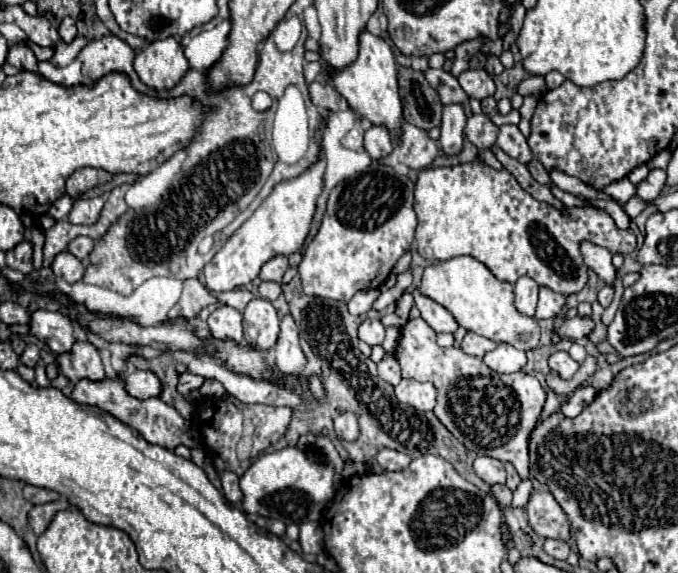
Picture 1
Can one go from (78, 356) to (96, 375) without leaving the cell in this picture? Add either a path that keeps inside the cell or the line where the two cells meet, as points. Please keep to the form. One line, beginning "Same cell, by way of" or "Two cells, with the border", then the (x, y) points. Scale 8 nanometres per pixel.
Same cell, by way of (92, 351)

